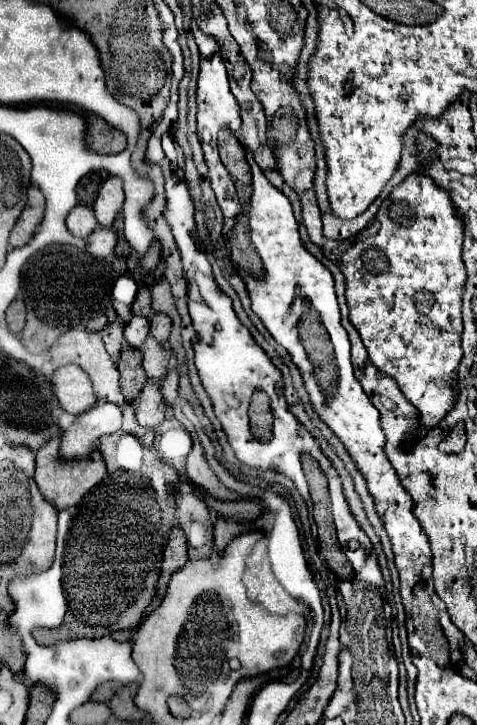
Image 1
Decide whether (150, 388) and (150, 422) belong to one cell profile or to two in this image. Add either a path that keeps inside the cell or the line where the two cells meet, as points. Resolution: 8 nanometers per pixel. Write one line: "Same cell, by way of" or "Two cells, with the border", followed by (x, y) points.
Same cell, by way of (150, 405)

